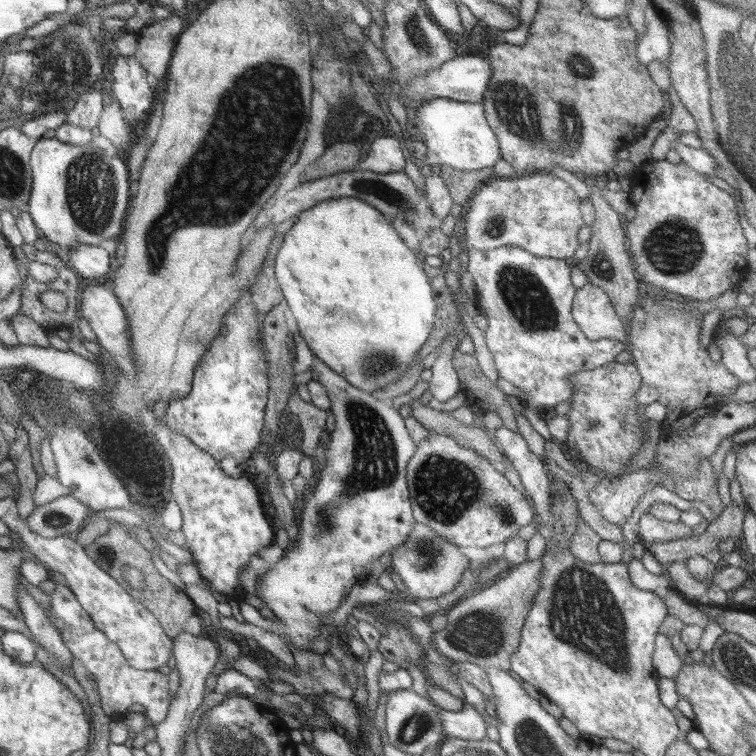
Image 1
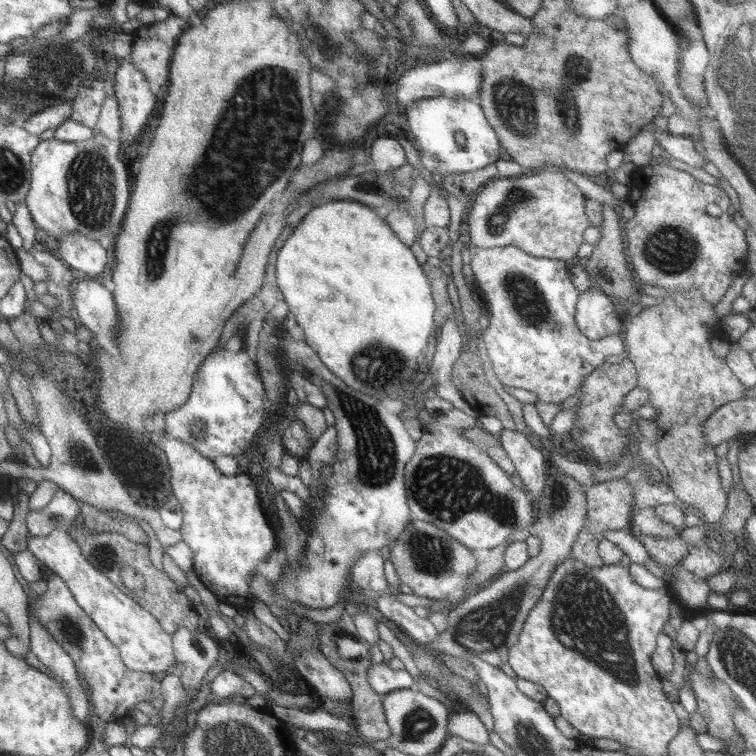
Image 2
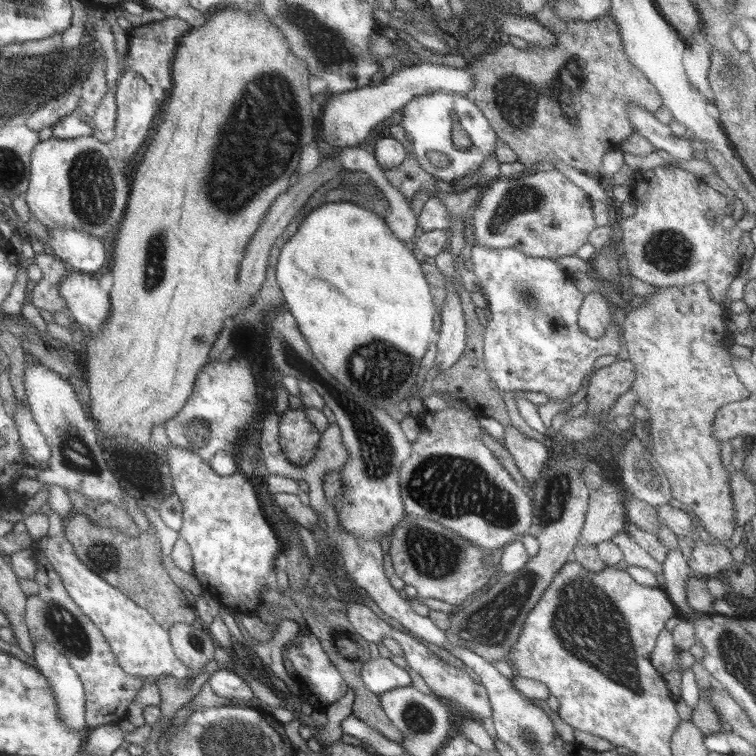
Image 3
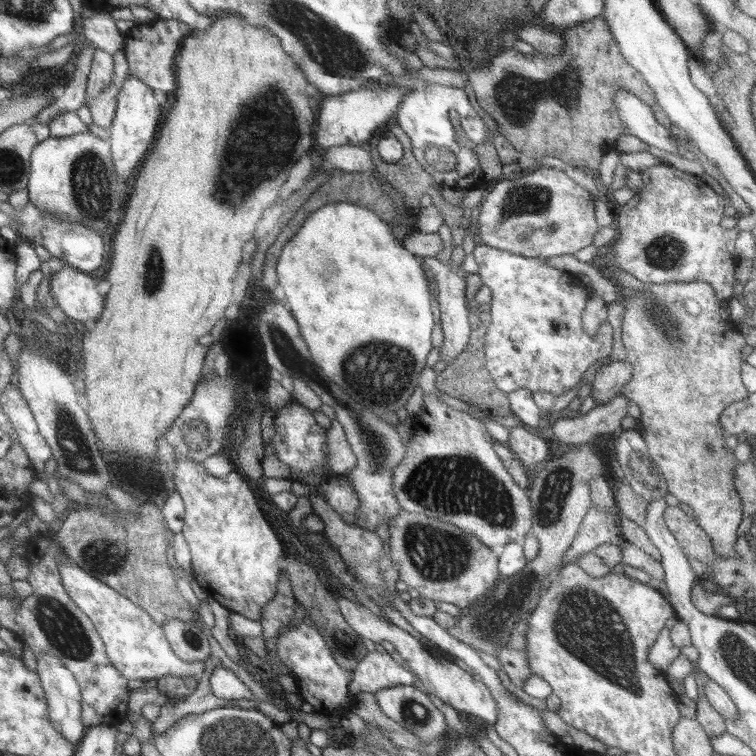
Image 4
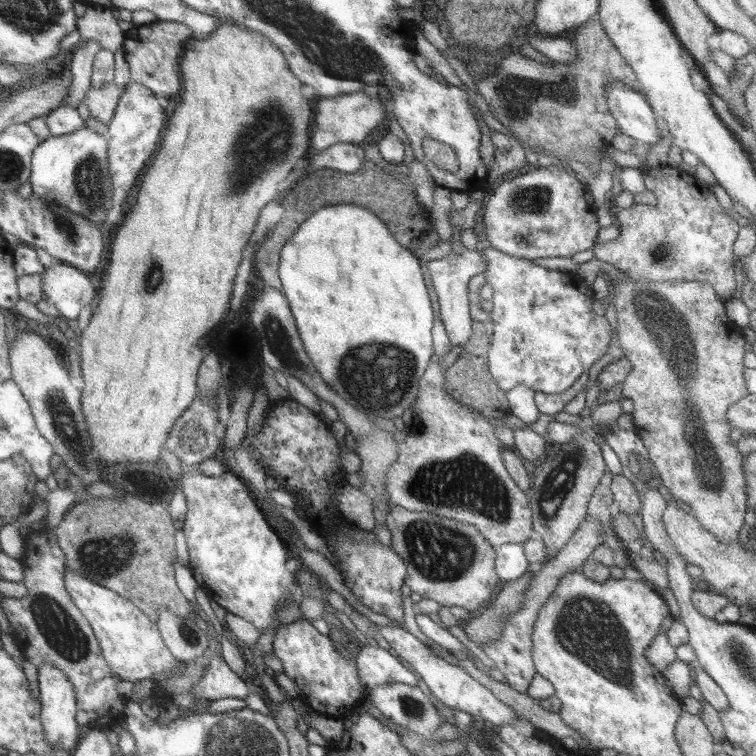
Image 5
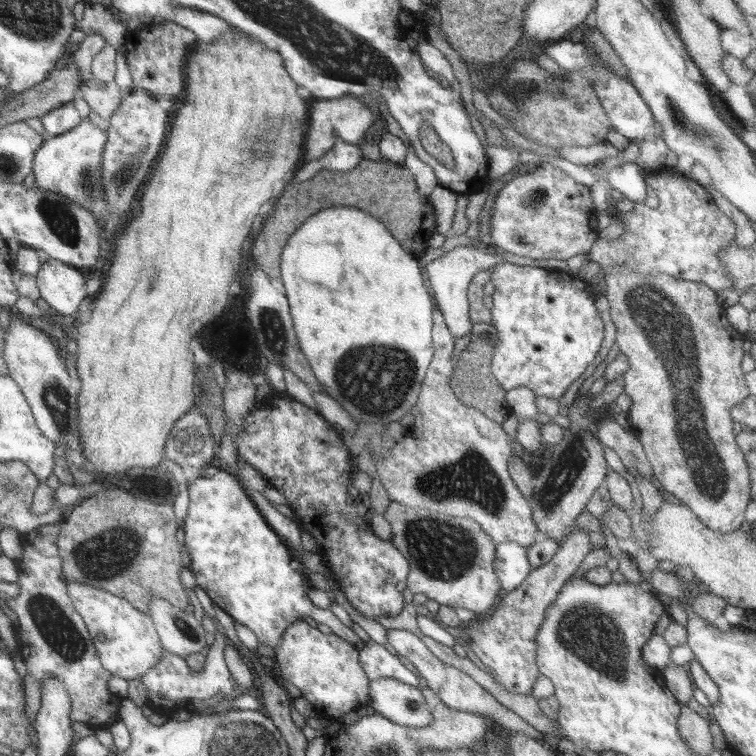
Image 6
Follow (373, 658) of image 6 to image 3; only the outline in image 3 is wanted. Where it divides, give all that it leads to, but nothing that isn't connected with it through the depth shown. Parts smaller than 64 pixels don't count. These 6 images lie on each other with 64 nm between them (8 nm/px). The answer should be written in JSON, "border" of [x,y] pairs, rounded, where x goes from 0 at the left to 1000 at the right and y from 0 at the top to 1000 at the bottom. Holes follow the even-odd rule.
{"border":[[[505,868],[497,872],[491,870],[480,878],[478,898],[484,910],[500,921],[524,910],[545,906],[540,884],[532,885],[521,880],[516,870]],[[460,909],[458,919],[430,939],[434,956],[431,960],[423,962],[422,976],[418,978],[426,987],[438,987],[442,981],[451,979],[455,972],[451,955],[466,944],[468,923],[471,923],[468,914]]]}

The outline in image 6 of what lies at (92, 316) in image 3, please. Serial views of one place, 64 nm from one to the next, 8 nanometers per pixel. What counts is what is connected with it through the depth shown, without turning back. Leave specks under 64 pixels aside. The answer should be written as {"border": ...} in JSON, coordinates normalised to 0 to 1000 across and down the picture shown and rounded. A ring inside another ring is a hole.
{"border":[[[63,343],[48,362],[48,376],[54,393],[71,413],[90,418],[93,423],[102,418],[103,405],[120,393],[114,386],[114,368],[106,356],[74,343]]]}

